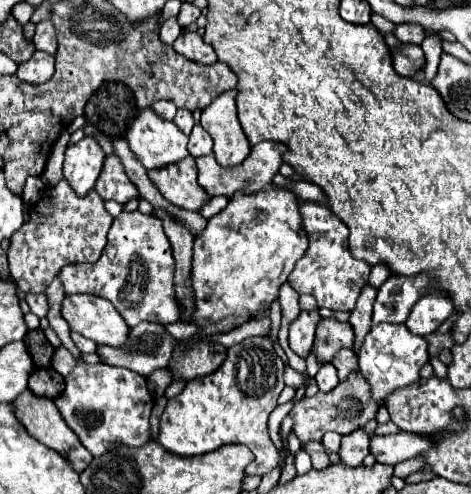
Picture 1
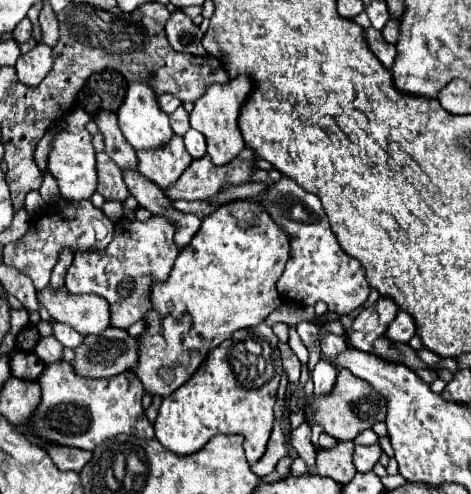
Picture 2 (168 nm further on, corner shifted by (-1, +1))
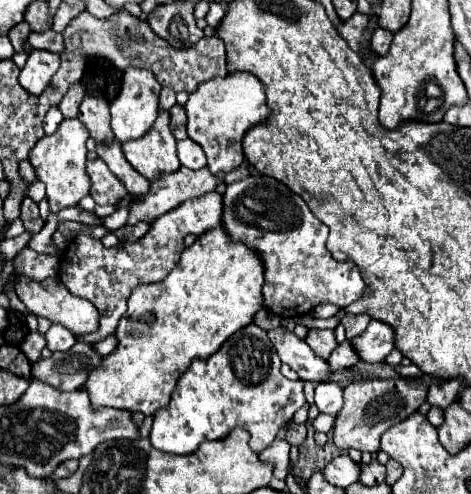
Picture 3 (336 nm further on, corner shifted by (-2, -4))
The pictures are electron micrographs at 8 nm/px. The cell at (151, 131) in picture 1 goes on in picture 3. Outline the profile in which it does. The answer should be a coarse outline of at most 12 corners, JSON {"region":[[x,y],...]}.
{"region":[[126,68],[110,102],[120,142],[144,136],[158,116],[160,84],[150,70]]}

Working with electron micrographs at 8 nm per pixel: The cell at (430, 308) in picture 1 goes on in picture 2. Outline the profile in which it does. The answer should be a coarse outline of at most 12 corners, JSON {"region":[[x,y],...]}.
{"region":[[401,311],[389,325],[387,335],[397,343],[417,335],[413,315]]}

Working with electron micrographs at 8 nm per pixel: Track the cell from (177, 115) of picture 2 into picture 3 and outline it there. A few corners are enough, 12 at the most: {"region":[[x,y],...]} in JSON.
{"region":[[170,110],[170,126],[176,140],[186,140],[186,110]]}

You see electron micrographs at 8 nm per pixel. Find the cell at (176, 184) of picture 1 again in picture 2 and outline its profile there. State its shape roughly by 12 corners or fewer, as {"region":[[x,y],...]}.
{"region":[[175,135],[165,151],[137,151],[139,173],[163,191],[193,157]]}

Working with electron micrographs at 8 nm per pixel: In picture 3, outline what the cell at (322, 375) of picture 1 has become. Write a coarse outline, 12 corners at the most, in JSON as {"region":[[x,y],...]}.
{"region":[[336,382],[316,384],[314,404],[338,416],[342,388]]}

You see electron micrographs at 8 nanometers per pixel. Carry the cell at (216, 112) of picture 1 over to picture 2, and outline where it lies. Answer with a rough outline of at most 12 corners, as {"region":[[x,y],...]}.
{"region":[[253,83],[213,85],[191,111],[215,165],[245,149],[239,109]]}

